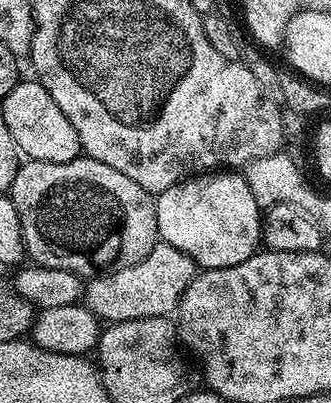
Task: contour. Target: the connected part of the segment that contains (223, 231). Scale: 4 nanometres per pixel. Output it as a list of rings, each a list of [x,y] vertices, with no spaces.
[[[213,171],[177,181],[167,191],[156,194],[157,236],[179,247],[201,269],[235,267],[262,244],[261,222],[255,195],[236,171]]]

